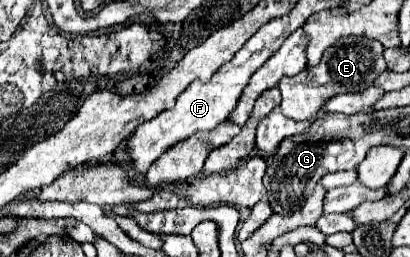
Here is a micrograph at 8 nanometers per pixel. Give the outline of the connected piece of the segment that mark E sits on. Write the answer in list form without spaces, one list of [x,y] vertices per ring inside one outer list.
[[[358,36],[340,38],[336,44],[332,44],[330,48],[324,50],[318,66],[306,68],[294,78],[284,76],[280,80],[280,84],[278,84],[278,88],[282,92],[280,110],[284,112],[284,116],[294,118],[294,120],[314,120],[316,114],[324,108],[326,100],[338,96],[338,94],[344,94],[344,92],[366,90],[368,86],[372,86],[376,76],[386,70],[382,50],[384,50],[382,44],[376,40],[370,40],[370,38],[358,38]]]

